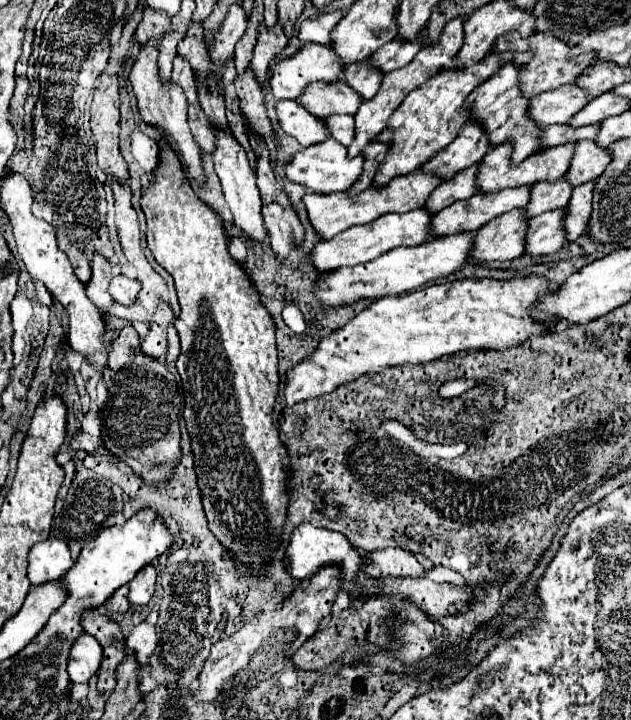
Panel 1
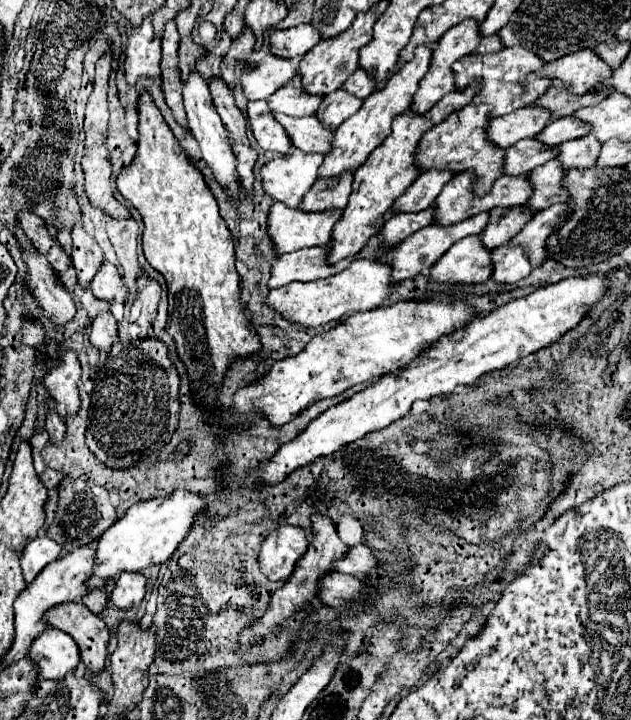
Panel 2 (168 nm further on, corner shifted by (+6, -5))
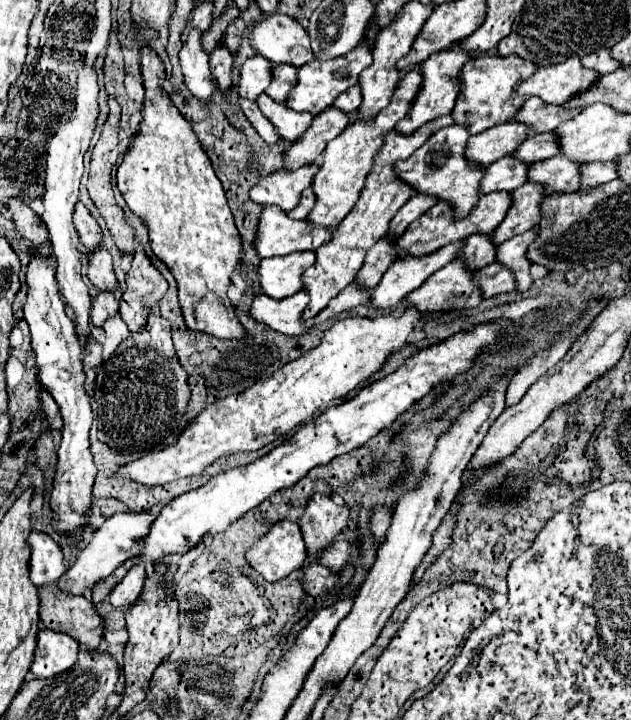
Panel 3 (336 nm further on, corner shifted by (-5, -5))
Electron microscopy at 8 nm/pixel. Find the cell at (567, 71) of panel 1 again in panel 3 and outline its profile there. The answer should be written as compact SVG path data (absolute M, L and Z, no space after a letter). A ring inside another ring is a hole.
M498 54L474 56L462 66L458 74L460 96L452 110L456 124L468 124L470 134L478 134L486 128L512 120L526 102L526 96L516 94L516 86L520 86L520 82L530 78L534 72L536 72L536 66L516 54L508 58L500 58Z

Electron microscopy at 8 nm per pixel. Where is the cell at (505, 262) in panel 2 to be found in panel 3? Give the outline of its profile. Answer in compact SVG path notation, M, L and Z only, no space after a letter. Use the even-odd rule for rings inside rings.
M492 262L484 268L480 268L480 274L476 276L484 298L488 296L496 296L500 292L512 292L516 278L512 274L512 270L508 270L506 266L500 266L500 262Z

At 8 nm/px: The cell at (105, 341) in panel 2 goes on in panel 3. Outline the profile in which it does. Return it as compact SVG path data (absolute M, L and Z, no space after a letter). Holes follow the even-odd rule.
M100 292L96 298L94 298L94 304L92 304L92 310L90 310L90 318L94 322L94 326L102 328L104 322L112 316L118 314L118 300L114 298L114 294L110 292Z

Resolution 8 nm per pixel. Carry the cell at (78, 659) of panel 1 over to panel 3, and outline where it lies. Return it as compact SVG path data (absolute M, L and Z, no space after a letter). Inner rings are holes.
M42 628L38 632L38 644L34 650L34 662L30 672L36 678L50 678L62 674L76 664L78 650L80 644L72 636Z

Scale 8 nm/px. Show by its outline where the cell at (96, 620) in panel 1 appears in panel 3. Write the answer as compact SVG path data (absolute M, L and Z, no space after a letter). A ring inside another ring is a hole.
M48 584L40 588L40 620L46 628L54 632L64 632L76 638L82 646L86 646L90 652L98 650L98 646L104 640L104 618L96 612L94 604L84 596L72 596L64 594L56 588L56 584Z

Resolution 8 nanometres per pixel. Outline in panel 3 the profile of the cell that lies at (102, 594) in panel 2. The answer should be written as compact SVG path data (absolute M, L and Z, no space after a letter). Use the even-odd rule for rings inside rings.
M126 560L126 562L122 562L108 578L100 580L100 582L92 588L92 602L94 602L94 604L100 604L100 602L112 592L112 588L128 574L128 570L132 568L132 564L134 564L132 560Z

